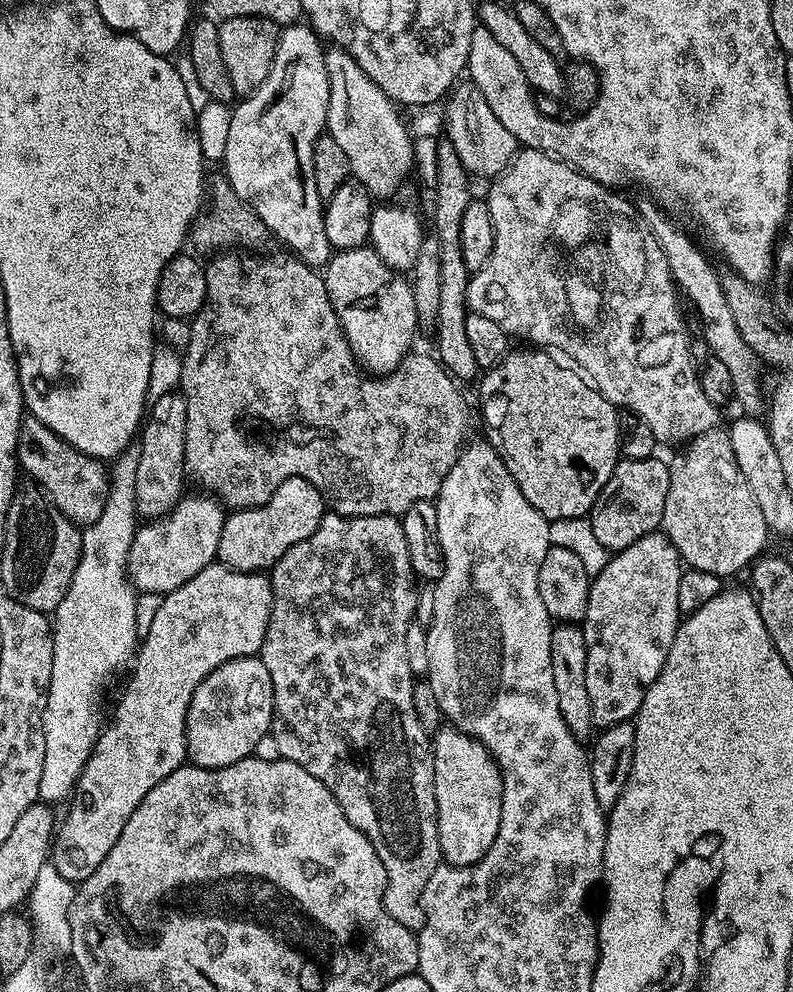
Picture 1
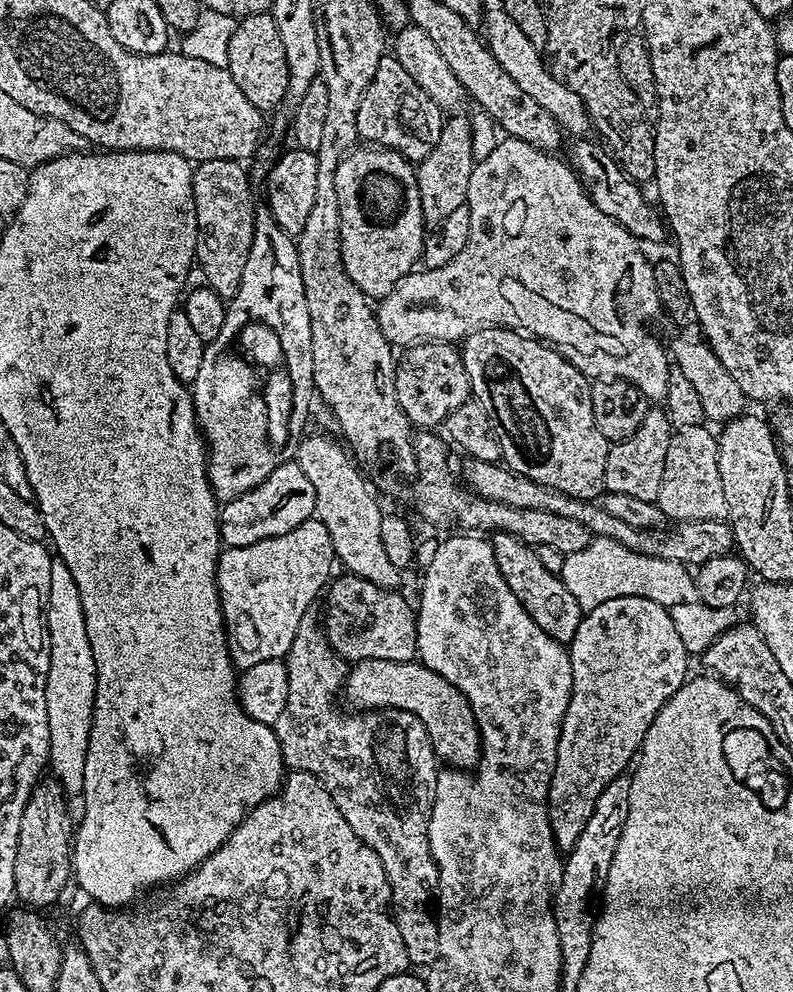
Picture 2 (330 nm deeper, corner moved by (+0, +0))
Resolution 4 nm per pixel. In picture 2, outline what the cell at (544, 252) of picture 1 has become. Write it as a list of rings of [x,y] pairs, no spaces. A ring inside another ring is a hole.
[[[504,138],[487,158],[475,161],[470,174],[470,190],[468,191],[468,209],[470,210],[470,242],[454,258],[454,262],[446,262],[446,266],[414,270],[405,276],[389,296],[383,297],[375,309],[376,320],[380,324],[382,334],[393,345],[411,346],[417,342],[460,342],[471,332],[483,328],[515,328],[541,342],[547,342],[556,351],[571,360],[572,365],[581,369],[589,378],[611,378],[625,380],[634,385],[650,402],[663,401],[668,390],[668,374],[670,371],[670,352],[654,333],[648,329],[648,323],[662,312],[659,290],[655,284],[653,261],[643,252],[641,241],[630,235],[618,222],[606,218],[598,206],[584,190],[580,177],[567,163],[564,164],[551,151],[530,146],[530,142],[515,138]]]

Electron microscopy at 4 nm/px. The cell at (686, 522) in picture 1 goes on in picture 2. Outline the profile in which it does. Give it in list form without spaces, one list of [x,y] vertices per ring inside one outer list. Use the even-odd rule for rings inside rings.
[[[708,426],[676,428],[670,438],[670,450],[666,450],[666,470],[662,474],[662,490],[658,490],[659,504],[669,521],[723,520],[728,515],[726,494],[722,491],[722,474],[718,470],[718,440]]]

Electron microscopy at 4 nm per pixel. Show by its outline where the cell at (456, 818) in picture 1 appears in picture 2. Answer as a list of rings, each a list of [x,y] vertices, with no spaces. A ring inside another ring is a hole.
[[[357,660],[348,669],[345,678],[342,700],[349,704],[349,709],[355,710],[357,713],[370,712],[376,709],[409,711],[414,714],[414,718],[418,718],[418,722],[422,722],[422,726],[426,726],[426,734],[430,738],[433,750],[436,751],[437,761],[453,764],[456,768],[464,768],[460,770],[472,770],[480,763],[482,755],[482,745],[480,742],[480,727],[476,724],[476,715],[470,702],[462,694],[462,690],[458,690],[458,686],[454,686],[450,682],[446,682],[446,678],[442,678],[442,674],[434,674],[434,670],[430,670],[425,664],[407,660],[406,662],[386,662],[385,660]]]

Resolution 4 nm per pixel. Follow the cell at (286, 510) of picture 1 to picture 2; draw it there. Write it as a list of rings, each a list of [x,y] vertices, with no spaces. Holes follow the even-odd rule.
[[[285,462],[270,473],[258,486],[254,486],[246,494],[227,501],[220,509],[220,538],[227,547],[250,546],[259,540],[274,538],[302,526],[302,522],[313,519],[316,511],[314,485],[306,474],[302,474],[302,466],[295,462]]]

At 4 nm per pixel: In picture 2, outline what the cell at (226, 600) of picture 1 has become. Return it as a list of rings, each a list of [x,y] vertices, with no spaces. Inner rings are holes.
[[[315,518],[281,536],[221,551],[216,581],[220,608],[224,611],[228,653],[237,669],[287,657],[303,615],[313,607],[316,595],[325,591],[333,575],[332,564],[336,563],[330,530]]]

